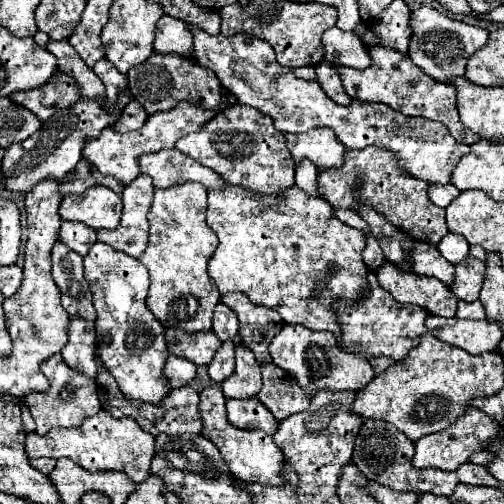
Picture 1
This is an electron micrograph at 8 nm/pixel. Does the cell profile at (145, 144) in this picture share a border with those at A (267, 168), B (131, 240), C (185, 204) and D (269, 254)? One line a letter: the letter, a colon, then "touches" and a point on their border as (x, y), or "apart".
A: touches (203, 125)
B: touches (134, 178)
C: apart
D: apart

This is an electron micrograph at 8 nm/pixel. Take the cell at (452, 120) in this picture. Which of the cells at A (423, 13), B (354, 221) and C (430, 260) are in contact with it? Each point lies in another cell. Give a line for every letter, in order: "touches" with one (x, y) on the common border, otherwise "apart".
A: touches (423, 70)
B: apart
C: apart

